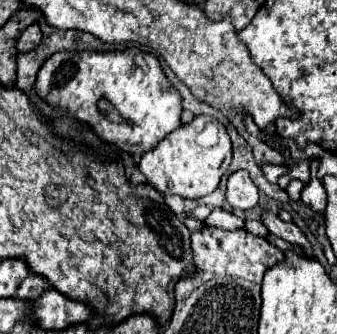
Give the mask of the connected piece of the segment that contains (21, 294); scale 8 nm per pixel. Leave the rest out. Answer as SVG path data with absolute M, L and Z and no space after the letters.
M30 272L28 278L18 286L18 292L16 292L16 298L24 298L24 300L32 300L32 298L38 298L38 294L42 294L44 290L48 290L48 280L40 274L34 274Z

